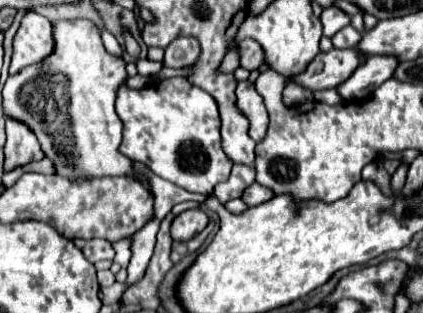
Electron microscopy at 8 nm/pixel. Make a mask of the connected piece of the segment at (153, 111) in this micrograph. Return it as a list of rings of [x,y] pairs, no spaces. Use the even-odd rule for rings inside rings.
[[[171,77],[153,85],[147,85],[143,89],[129,89],[127,83],[119,87],[117,93],[117,113],[123,121],[123,141],[119,147],[119,153],[123,153],[129,159],[145,163],[155,175],[191,191],[209,195],[213,193],[213,187],[221,181],[227,181],[231,171],[231,161],[227,161],[223,149],[221,149],[221,121],[215,99],[205,93],[199,87],[193,87],[183,77]]]

